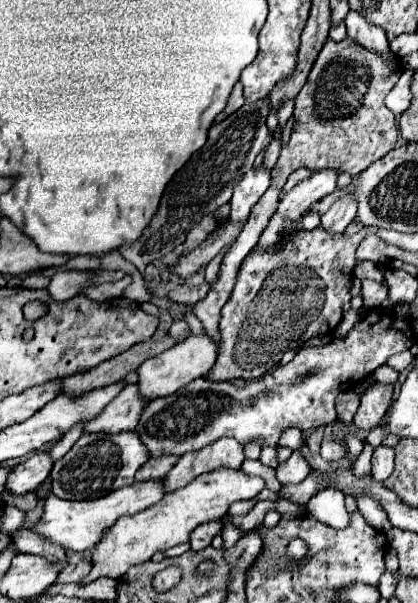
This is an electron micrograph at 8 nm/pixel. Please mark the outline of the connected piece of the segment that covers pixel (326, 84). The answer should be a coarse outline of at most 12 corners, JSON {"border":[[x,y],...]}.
{"border":[[328,39],[272,183],[192,311],[220,343],[238,269],[300,167],[358,175],[394,149],[400,77]]}

